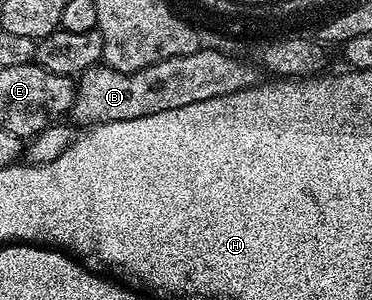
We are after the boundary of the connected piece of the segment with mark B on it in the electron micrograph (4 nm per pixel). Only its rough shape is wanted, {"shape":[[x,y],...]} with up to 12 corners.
{"shape":[[223,49],[133,73],[78,76],[70,122],[86,129],[258,87]]}

